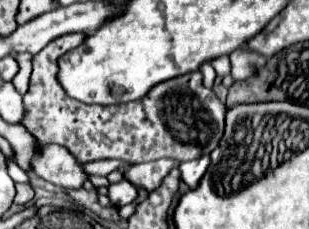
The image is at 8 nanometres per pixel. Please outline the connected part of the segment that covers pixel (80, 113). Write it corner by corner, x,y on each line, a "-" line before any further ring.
64,34
54,38
46,48
42,48
38,54
32,58
32,76
30,76
30,88
24,94
24,120
22,124
26,130
38,138
40,144
60,144
68,148
78,162
86,164
92,160
104,160
104,158
118,158
126,160
132,164
140,162
152,162
160,158
174,158
180,162
194,160
202,154
210,154
220,138
224,136
224,120
228,108
218,100
214,90
204,88
202,84
202,72
192,72
186,76
178,76
178,80
168,80
166,84
158,84
158,88
150,90
150,96
144,96
142,100
130,102
130,104
116,104
116,106
88,106
88,104
78,104
76,100
70,100
66,92
62,92
62,86
58,84
54,72
56,72
56,62
62,52
68,52
70,48
78,46
82,42
84,34

